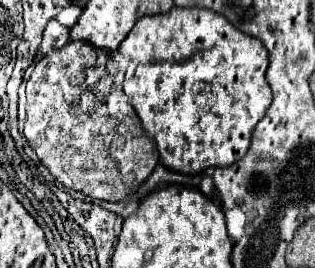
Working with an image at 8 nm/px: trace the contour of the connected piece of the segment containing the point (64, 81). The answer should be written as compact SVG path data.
M69 41L63 49L49 51L27 81L27 141L61 185L105 201L121 201L135 193L159 163L155 141L143 131L123 93L123 73L125 61L119 51L99 49L87 41Z

